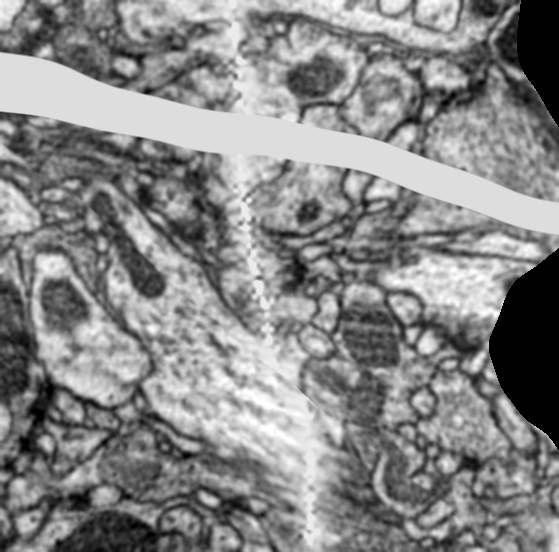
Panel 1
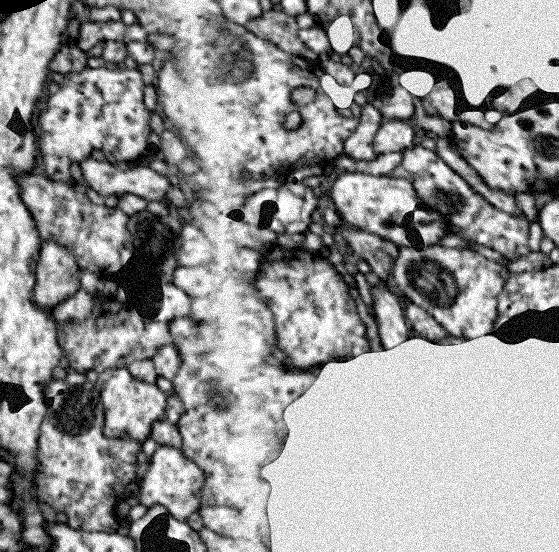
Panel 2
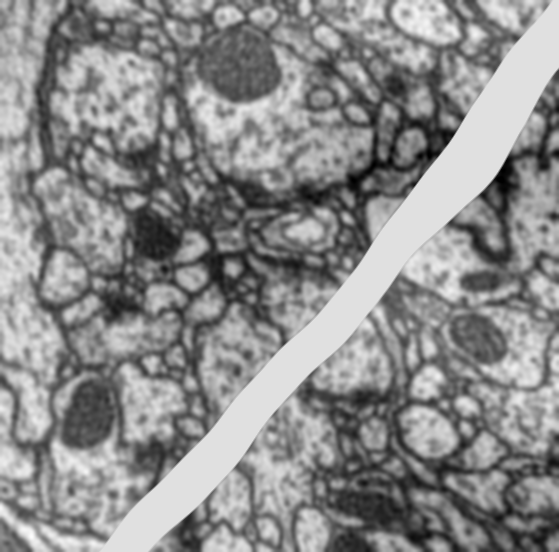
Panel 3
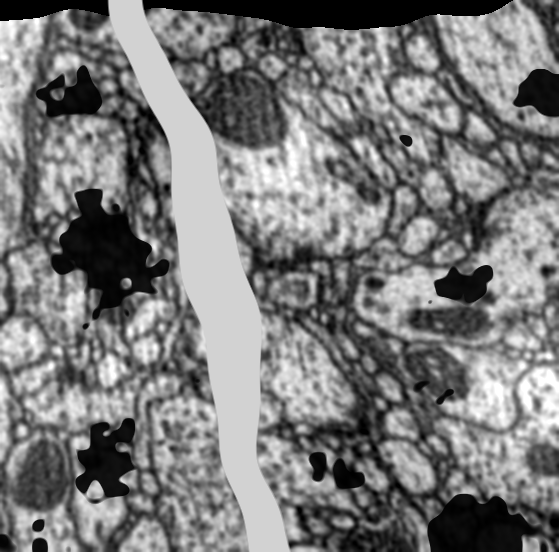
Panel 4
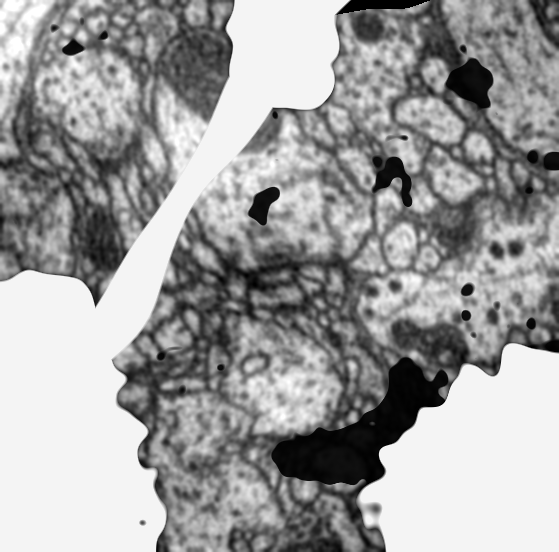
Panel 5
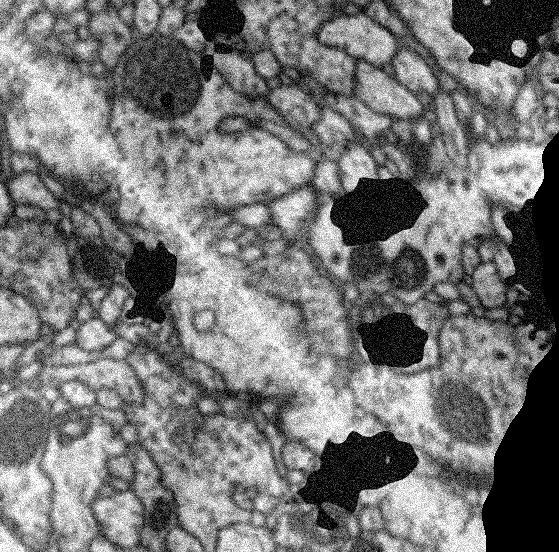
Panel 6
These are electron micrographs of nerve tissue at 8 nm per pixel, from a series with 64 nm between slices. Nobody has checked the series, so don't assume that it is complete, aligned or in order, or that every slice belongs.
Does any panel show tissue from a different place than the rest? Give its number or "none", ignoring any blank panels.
1

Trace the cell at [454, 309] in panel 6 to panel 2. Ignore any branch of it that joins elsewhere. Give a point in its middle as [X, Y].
[535, 261]

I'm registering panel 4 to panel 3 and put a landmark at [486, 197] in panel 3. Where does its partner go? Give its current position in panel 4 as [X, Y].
[460, 244]

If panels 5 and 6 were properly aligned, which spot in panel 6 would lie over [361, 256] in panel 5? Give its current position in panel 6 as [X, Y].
[308, 186]

